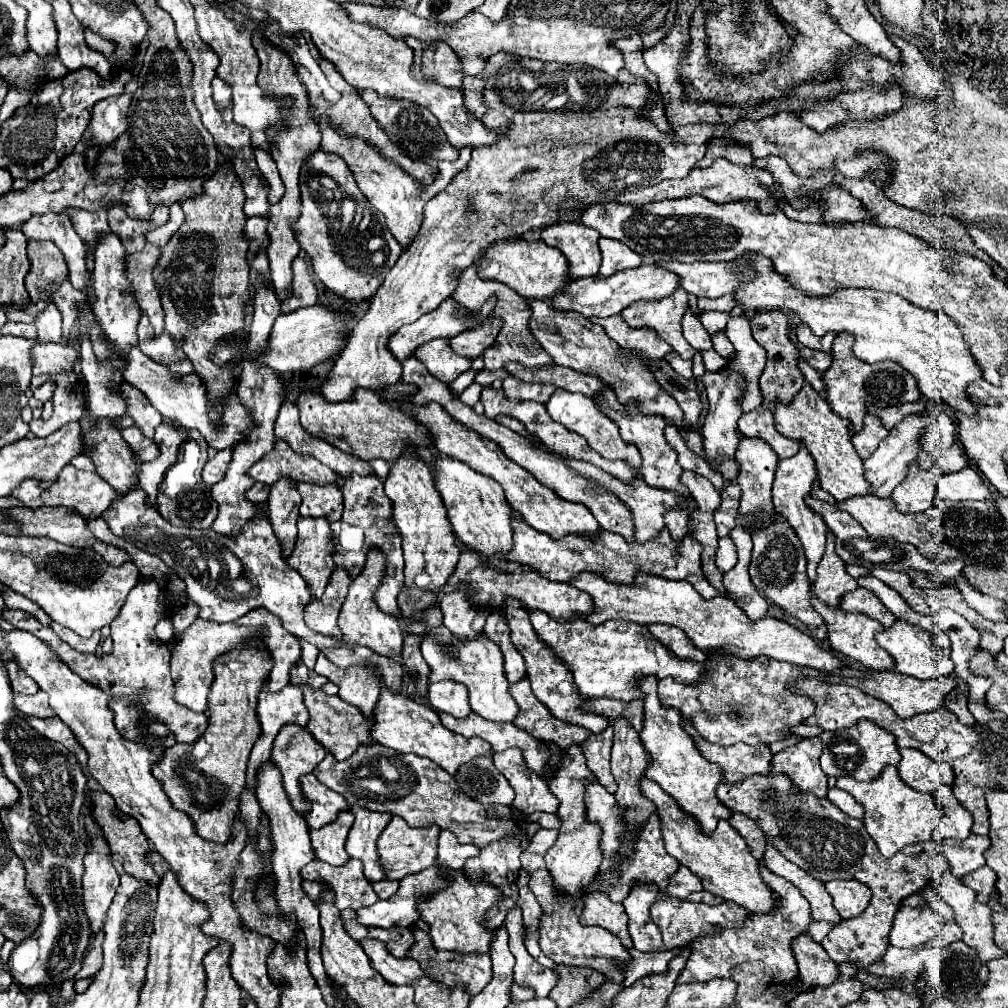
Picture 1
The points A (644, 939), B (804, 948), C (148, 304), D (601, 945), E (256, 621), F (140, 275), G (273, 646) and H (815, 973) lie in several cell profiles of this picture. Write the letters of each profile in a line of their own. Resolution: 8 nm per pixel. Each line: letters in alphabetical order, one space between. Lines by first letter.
A
B H
C F
D
E G

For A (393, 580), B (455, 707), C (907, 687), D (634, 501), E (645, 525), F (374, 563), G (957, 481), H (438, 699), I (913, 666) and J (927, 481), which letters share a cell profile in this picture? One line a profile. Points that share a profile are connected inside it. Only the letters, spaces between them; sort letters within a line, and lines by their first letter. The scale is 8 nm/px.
A
B H
C
D E
F
G
I
J

